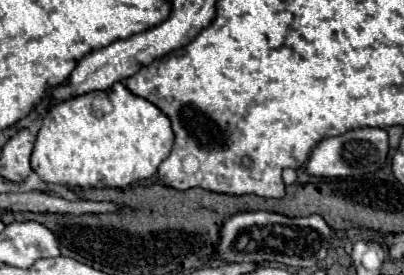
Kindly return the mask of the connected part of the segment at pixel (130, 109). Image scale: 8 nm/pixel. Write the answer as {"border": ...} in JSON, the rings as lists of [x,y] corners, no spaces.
{"border":[[[116,82],[108,90],[86,92],[54,104],[36,136],[30,166],[44,182],[52,184],[124,188],[156,174],[158,164],[170,154],[172,144],[170,120],[152,102]]]}

